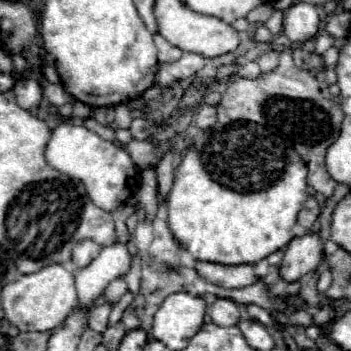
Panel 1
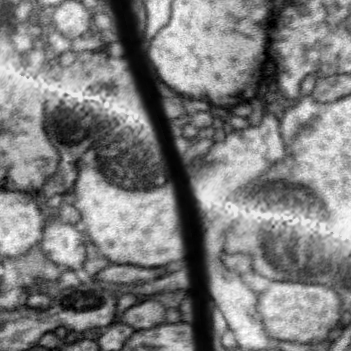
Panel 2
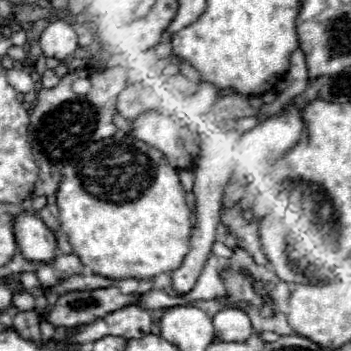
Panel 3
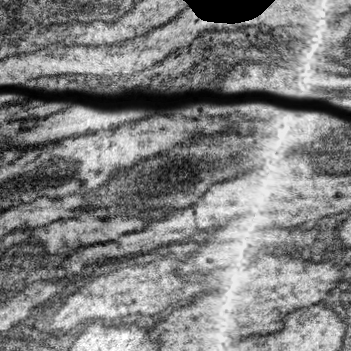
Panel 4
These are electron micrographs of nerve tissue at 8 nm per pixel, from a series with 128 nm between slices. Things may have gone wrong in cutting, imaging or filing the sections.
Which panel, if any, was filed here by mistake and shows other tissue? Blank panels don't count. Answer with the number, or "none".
4

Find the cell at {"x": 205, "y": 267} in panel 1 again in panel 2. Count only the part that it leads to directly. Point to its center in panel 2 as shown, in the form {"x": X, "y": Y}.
{"x": 115, "y": 274}

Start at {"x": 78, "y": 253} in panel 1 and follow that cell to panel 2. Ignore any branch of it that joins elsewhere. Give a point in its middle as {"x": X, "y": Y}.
{"x": 239, "y": 264}

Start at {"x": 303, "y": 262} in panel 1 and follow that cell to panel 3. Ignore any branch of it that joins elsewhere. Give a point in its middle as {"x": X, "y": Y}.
{"x": 38, "y": 242}

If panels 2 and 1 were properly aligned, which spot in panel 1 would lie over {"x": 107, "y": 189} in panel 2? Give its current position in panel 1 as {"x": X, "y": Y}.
{"x": 274, "y": 193}

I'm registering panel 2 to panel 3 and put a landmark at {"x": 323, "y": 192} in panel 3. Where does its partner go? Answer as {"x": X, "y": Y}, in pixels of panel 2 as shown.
{"x": 309, "y": 201}

